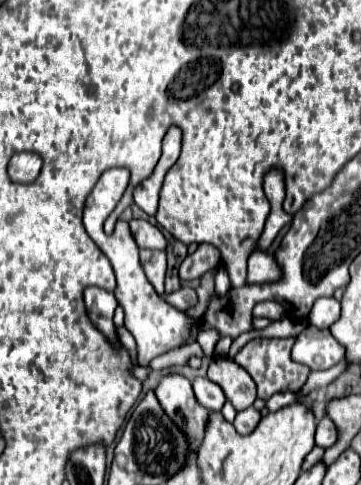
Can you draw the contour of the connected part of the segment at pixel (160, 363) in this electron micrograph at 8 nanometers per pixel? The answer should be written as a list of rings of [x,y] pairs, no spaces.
[[[192,341],[188,345],[182,345],[182,347],[176,347],[168,353],[162,353],[158,355],[150,367],[152,369],[168,369],[168,367],[180,367],[180,365],[188,365],[188,359],[190,357],[202,357],[202,347],[198,345],[198,341]]]

